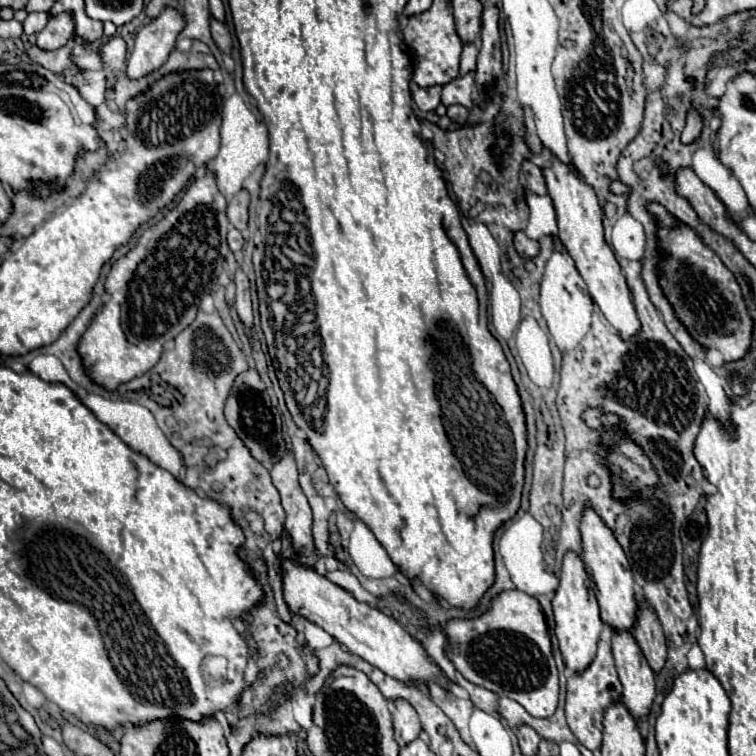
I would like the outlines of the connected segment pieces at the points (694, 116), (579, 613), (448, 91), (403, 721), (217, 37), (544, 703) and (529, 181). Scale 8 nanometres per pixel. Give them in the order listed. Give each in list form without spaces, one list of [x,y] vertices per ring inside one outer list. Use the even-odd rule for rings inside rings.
[[[688,112],[688,120],[686,120],[686,128],[682,132],[682,142],[684,144],[690,144],[694,142],[698,136],[700,136],[700,130],[702,130],[702,118],[698,116],[698,112]]]
[[[568,552],[562,562],[562,576],[560,576],[560,586],[556,590],[556,596],[552,600],[554,608],[554,620],[556,620],[556,638],[560,644],[560,652],[564,658],[564,664],[574,672],[586,670],[590,662],[594,660],[596,654],[596,644],[600,640],[600,632],[604,628],[600,614],[598,614],[598,602],[594,596],[592,582],[584,570],[584,562],[578,554]]]
[[[468,72],[464,76],[454,78],[452,82],[448,82],[446,86],[442,86],[442,104],[450,106],[450,104],[462,104],[466,108],[474,106],[474,72]]]
[[[396,700],[396,712],[394,712],[394,734],[396,734],[396,742],[402,746],[406,746],[406,742],[412,742],[414,738],[420,736],[422,726],[420,726],[420,718],[416,714],[416,710],[406,702],[406,700]]]
[[[210,16],[210,30],[212,30],[212,38],[214,38],[216,46],[222,52],[230,52],[232,50],[232,40],[230,40],[230,32],[228,32],[226,24]]]
[[[520,590],[502,592],[480,618],[450,620],[446,634],[454,648],[448,650],[448,658],[466,680],[516,700],[534,718],[550,718],[556,712],[560,692],[558,670],[544,612],[536,598]]]
[[[524,160],[522,162],[522,174],[526,178],[526,186],[530,192],[534,192],[534,194],[546,194],[548,192],[544,176],[542,176],[542,168],[538,168],[530,160]]]

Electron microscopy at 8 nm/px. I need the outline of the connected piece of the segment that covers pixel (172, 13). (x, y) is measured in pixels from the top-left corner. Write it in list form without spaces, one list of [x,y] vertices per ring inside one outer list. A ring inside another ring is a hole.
[[[164,8],[136,35],[134,50],[128,56],[128,76],[142,78],[160,68],[176,46],[176,36],[186,26],[184,14],[176,8]]]

